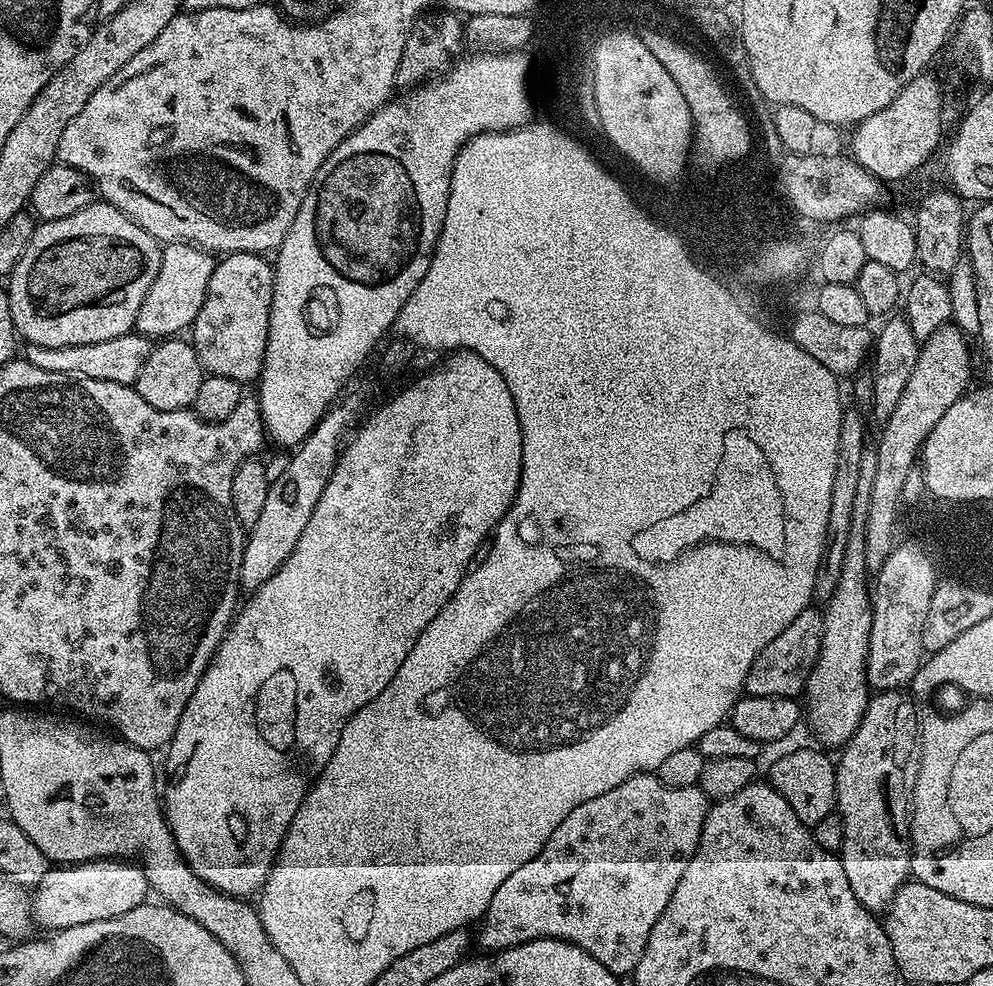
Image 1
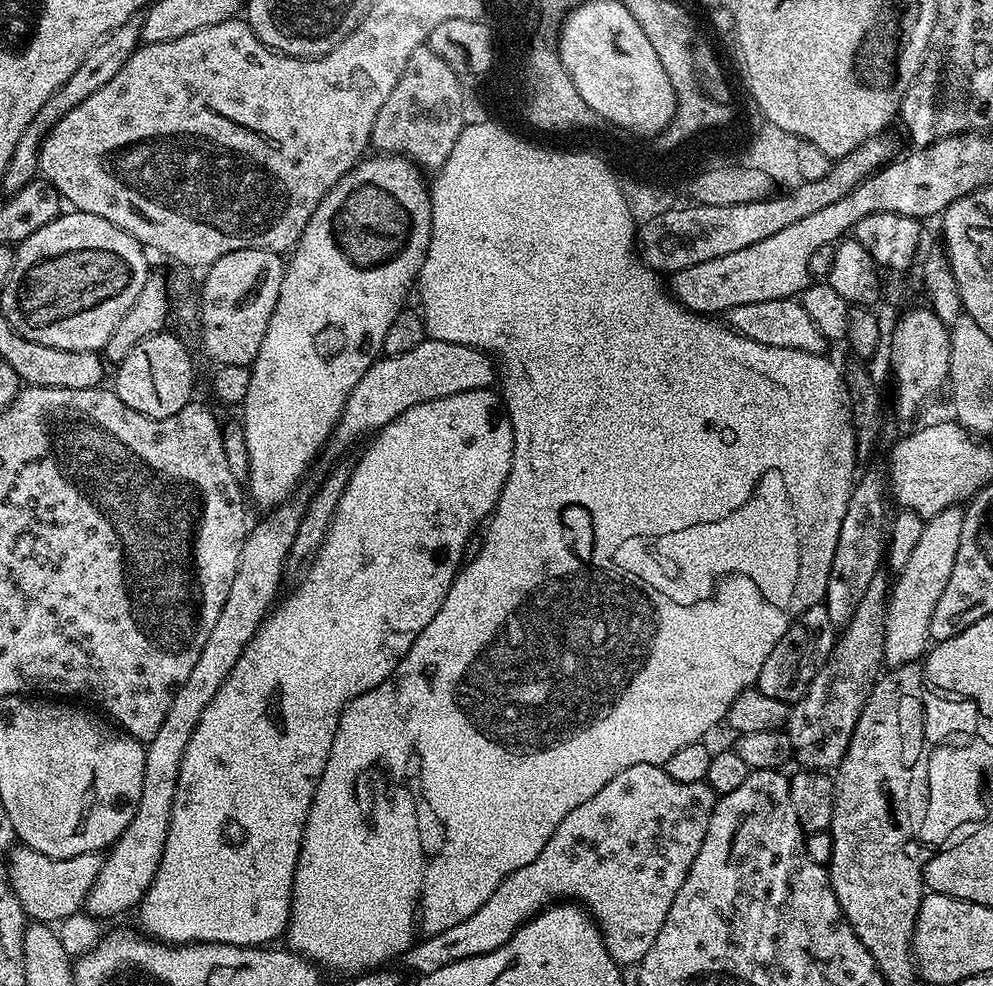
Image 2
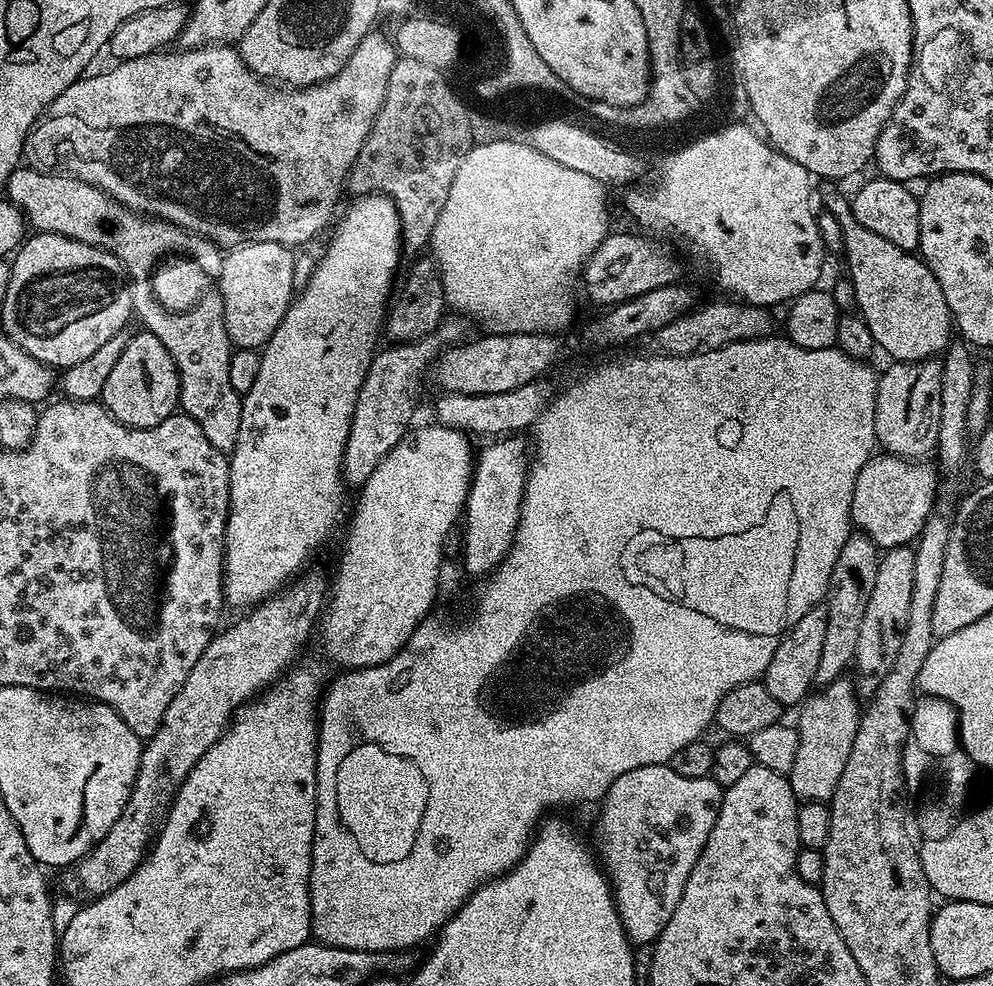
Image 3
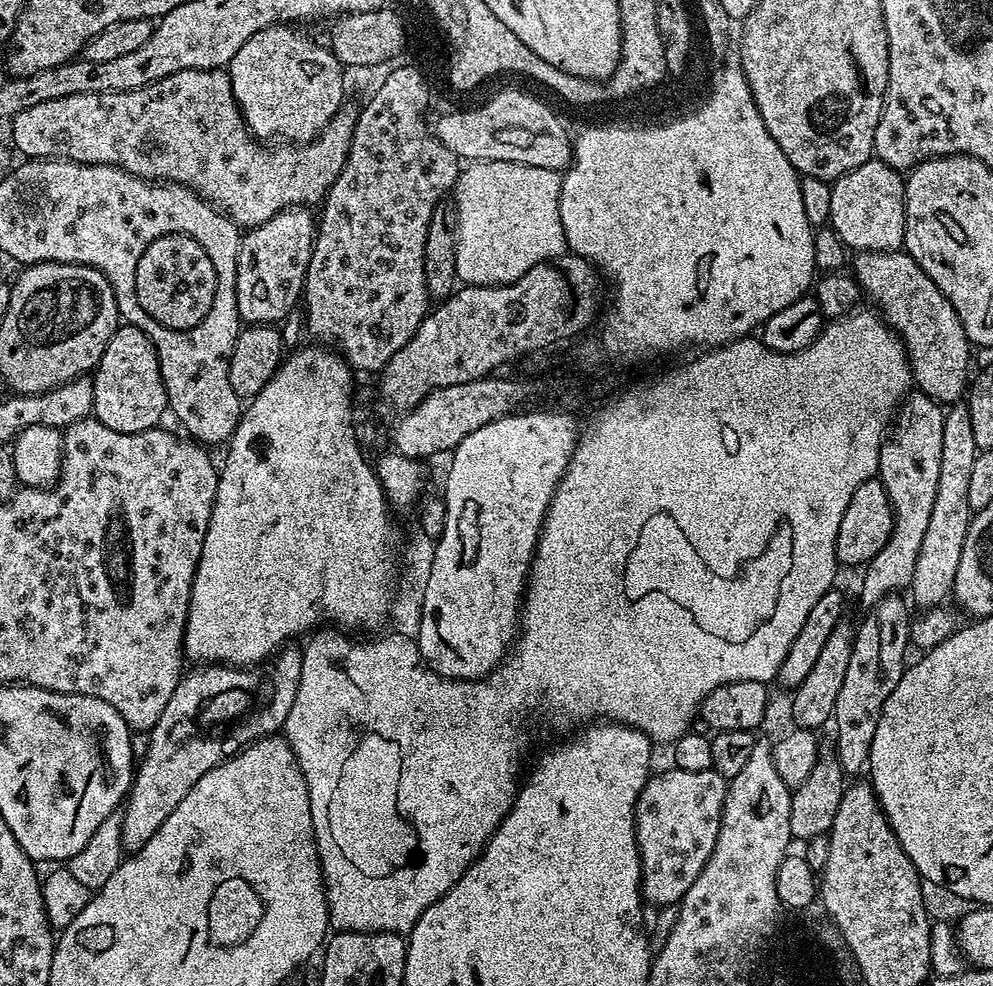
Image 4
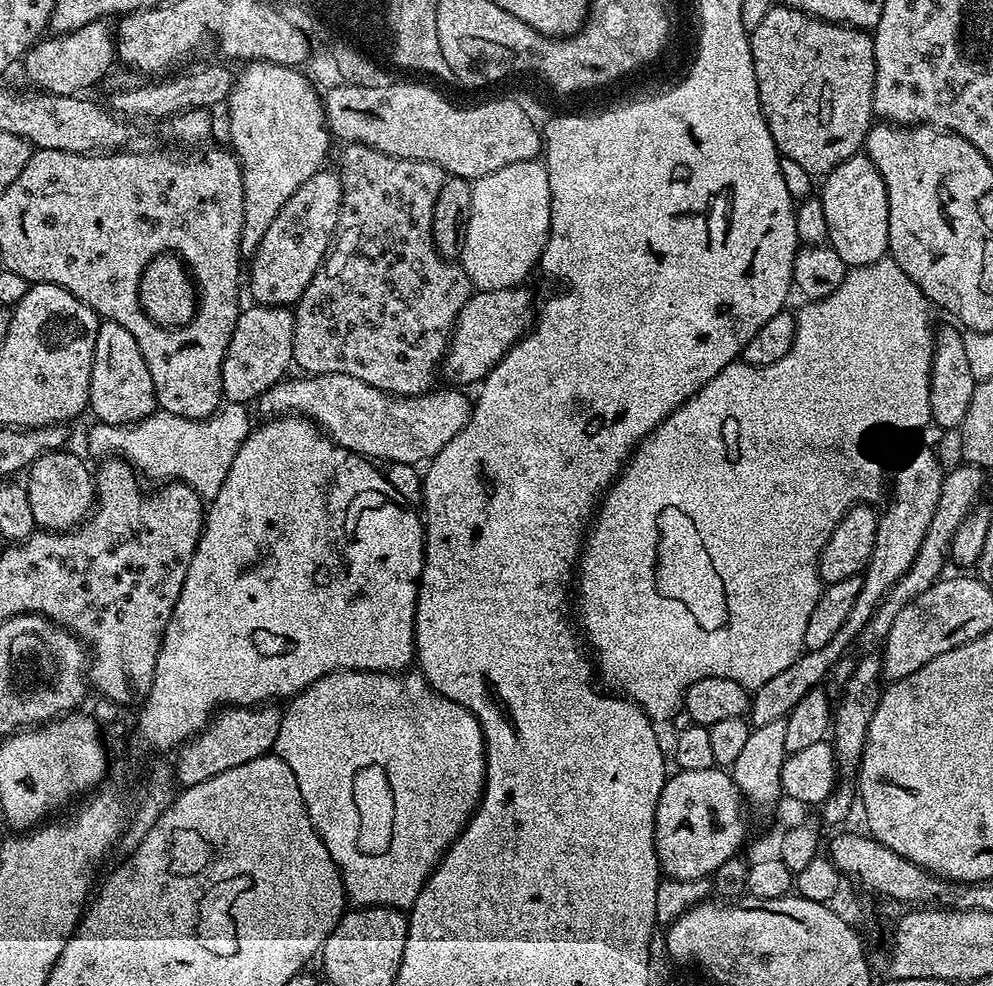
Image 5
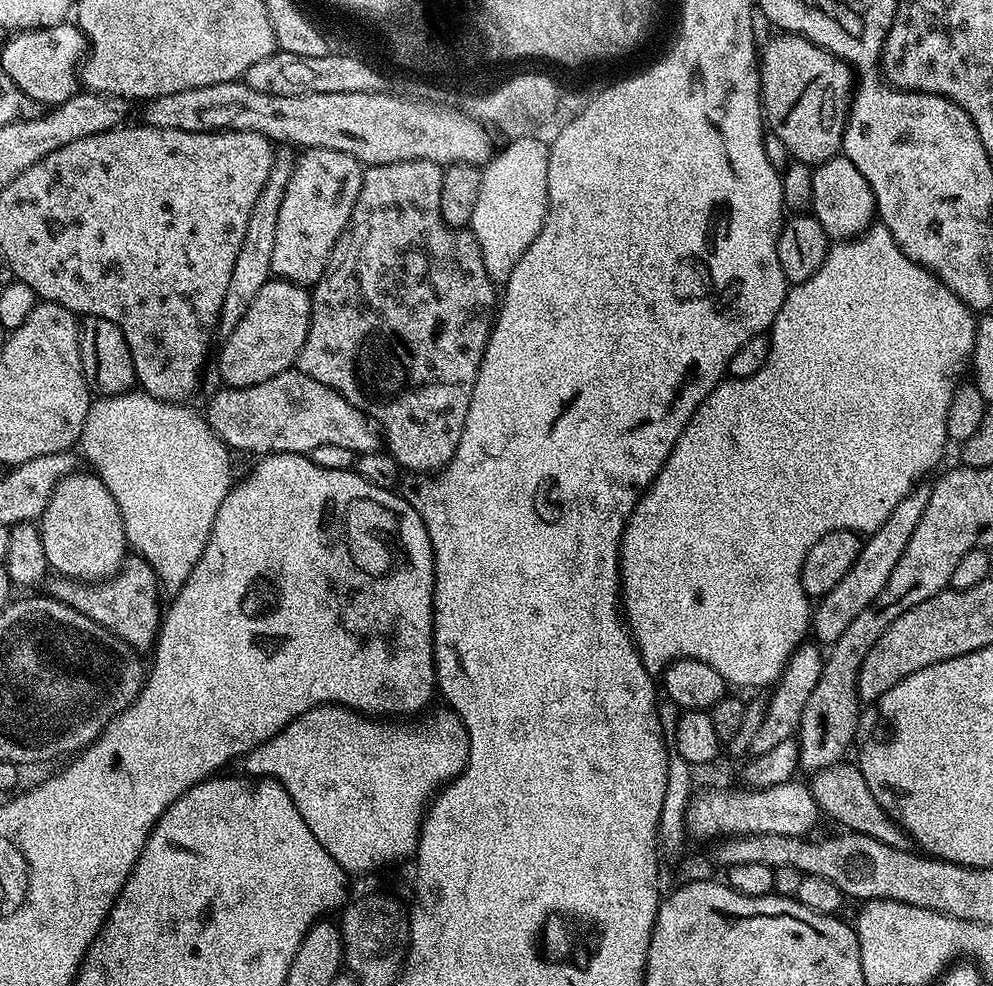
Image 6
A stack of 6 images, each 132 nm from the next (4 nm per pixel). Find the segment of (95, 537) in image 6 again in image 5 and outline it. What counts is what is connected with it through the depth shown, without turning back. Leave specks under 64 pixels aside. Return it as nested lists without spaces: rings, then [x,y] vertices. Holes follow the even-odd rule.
[[[69,450],[47,452],[26,470],[26,487],[34,522],[49,532],[66,532],[83,524],[96,504],[96,482],[93,469],[87,468]]]

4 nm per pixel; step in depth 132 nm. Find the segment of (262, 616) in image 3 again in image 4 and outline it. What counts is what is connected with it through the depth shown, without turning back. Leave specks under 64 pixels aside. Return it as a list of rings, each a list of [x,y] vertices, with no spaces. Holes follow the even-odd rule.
[[[285,646],[259,666],[196,666],[180,681],[175,694],[166,702],[166,710],[162,710],[162,718],[150,729],[148,749],[139,761],[132,777],[132,787],[128,791],[126,803],[122,808],[121,846],[125,853],[131,854],[142,850],[154,834],[158,834],[158,826],[178,810],[178,802],[194,790],[194,782],[202,778],[202,774],[210,774],[219,764],[232,756],[237,756],[249,744],[255,744],[264,736],[279,733],[286,722],[286,714],[290,714],[290,706],[294,706],[294,698],[298,694],[298,682],[302,678],[302,652],[299,647]]]

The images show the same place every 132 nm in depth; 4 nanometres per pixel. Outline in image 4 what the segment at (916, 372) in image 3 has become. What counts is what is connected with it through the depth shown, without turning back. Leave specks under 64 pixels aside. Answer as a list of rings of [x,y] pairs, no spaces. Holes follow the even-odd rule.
[[[919,390],[913,391],[904,397],[900,407],[897,408],[894,423],[891,425],[883,446],[880,447],[880,471],[878,473],[878,479],[881,486],[886,490],[888,501],[892,507],[892,533],[886,542],[886,546],[882,546],[882,550],[878,550],[878,554],[873,560],[863,565],[862,572],[864,572],[864,577],[860,580],[860,600],[865,604],[865,609],[872,609],[880,600],[899,593],[902,590],[899,588],[907,589],[914,578],[914,566],[918,562],[918,550],[922,546],[922,538],[925,536],[926,529],[930,522],[930,513],[932,507],[934,507],[934,497],[938,495],[938,473],[942,470],[942,426],[944,425],[944,413],[945,409],[931,397],[924,395],[924,393]]]

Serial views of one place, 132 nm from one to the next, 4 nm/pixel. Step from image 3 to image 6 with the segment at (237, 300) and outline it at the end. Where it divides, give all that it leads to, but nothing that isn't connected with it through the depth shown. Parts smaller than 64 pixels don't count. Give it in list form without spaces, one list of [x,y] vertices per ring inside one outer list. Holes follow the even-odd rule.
[[[306,148],[299,154],[292,165],[292,177],[284,187],[282,210],[278,210],[272,276],[314,286],[324,279],[336,242],[350,222],[365,169],[359,160],[338,150]]]

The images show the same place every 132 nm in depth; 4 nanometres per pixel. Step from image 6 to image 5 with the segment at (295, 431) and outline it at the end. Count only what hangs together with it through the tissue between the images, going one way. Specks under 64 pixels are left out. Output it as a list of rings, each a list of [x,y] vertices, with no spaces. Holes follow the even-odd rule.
[[[317,372],[315,374],[300,374],[297,380],[285,378],[266,390],[259,398],[261,417],[275,418],[278,416],[306,416],[325,436],[346,450],[358,455],[371,458],[373,461],[397,464],[406,462],[417,466],[431,461],[438,455],[442,446],[450,442],[464,429],[466,422],[472,416],[472,404],[467,391],[456,386],[437,387],[430,392],[423,392],[420,396],[391,396],[388,392],[378,390],[374,386],[366,386],[366,382],[359,378],[350,378],[350,374],[334,374],[333,372]]]

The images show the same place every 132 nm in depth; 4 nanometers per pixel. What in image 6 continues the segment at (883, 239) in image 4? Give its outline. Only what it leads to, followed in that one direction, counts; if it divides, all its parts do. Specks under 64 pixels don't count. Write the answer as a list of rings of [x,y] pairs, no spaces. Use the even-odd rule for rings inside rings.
[[[837,154],[831,156],[826,163],[815,165],[812,173],[812,206],[810,212],[816,217],[822,230],[826,230],[826,234],[833,241],[851,240],[872,227],[876,216],[876,199],[870,190],[870,182],[866,182],[866,178],[862,178],[862,170],[858,170],[858,166],[854,166],[854,162],[850,162],[843,154]]]

